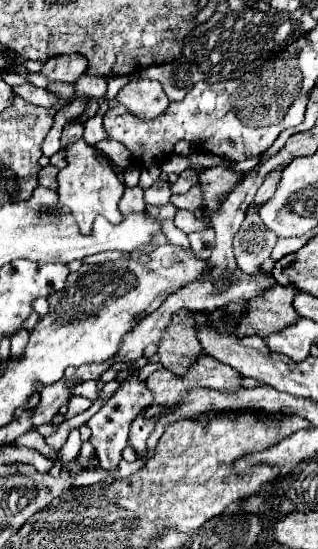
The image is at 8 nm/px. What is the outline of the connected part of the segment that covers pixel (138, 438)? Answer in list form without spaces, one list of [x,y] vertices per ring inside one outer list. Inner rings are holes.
[[[138,415],[132,421],[132,429],[130,429],[130,445],[134,451],[144,453],[146,451],[146,439],[150,437],[150,433],[154,431],[156,425],[156,417],[154,419],[144,419],[144,415]]]

